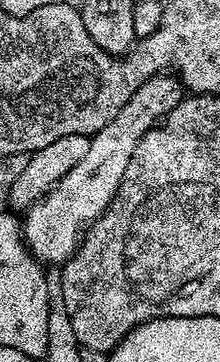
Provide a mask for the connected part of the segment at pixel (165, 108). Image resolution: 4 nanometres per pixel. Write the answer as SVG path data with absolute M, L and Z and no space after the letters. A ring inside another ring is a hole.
M176 75L152 76L147 82L143 82L143 86L139 86L135 94L131 94L127 106L123 106L123 110L119 110L119 114L115 114L115 118L111 118L111 122L107 122L103 130L89 137L86 156L71 170L67 170L67 174L63 174L63 178L55 182L53 189L42 200L24 209L23 223L20 225L21 235L25 241L25 247L35 259L40 260L45 266L61 266L76 254L78 248L81 247L81 237L84 236L85 231L105 213L107 206L115 198L119 190L119 182L123 182L123 170L127 170L127 162L131 162L131 154L135 154L137 143L151 129L157 127L167 113L175 110L175 106L179 106L182 98L183 85Z

